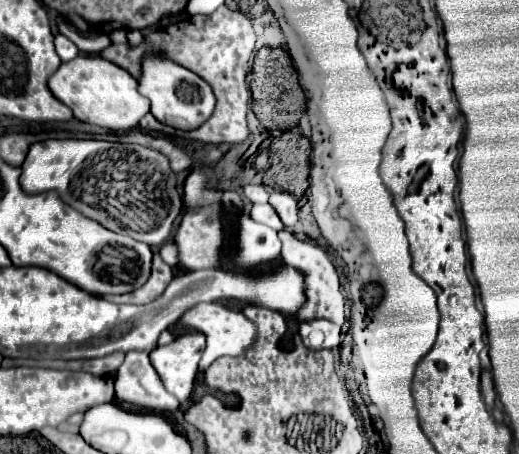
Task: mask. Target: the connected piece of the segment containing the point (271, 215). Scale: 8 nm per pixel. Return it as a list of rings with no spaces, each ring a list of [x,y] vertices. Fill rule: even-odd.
[[[253,205],[251,209],[251,219],[257,221],[257,223],[263,223],[263,225],[269,225],[277,231],[283,229],[283,223],[279,219],[279,215],[273,211],[271,205]]]

